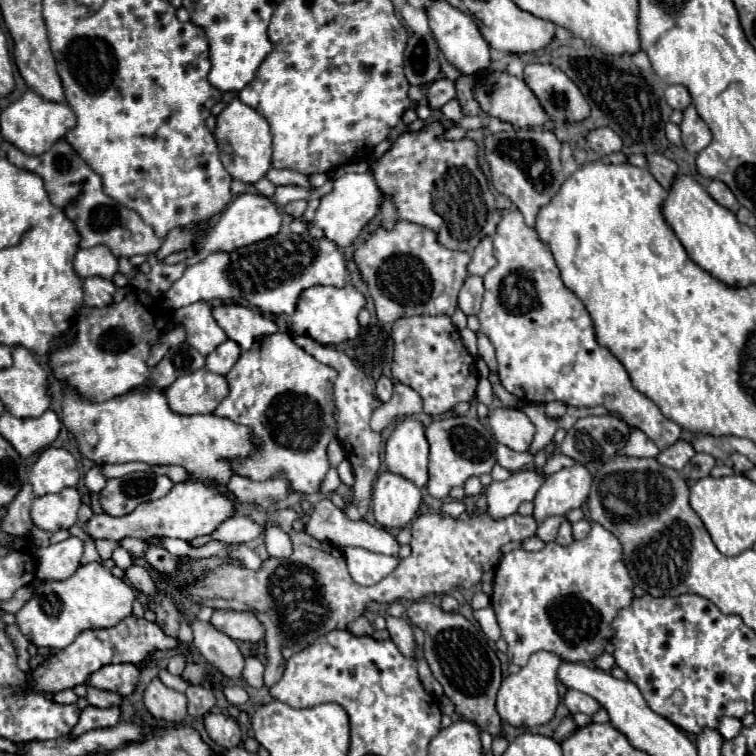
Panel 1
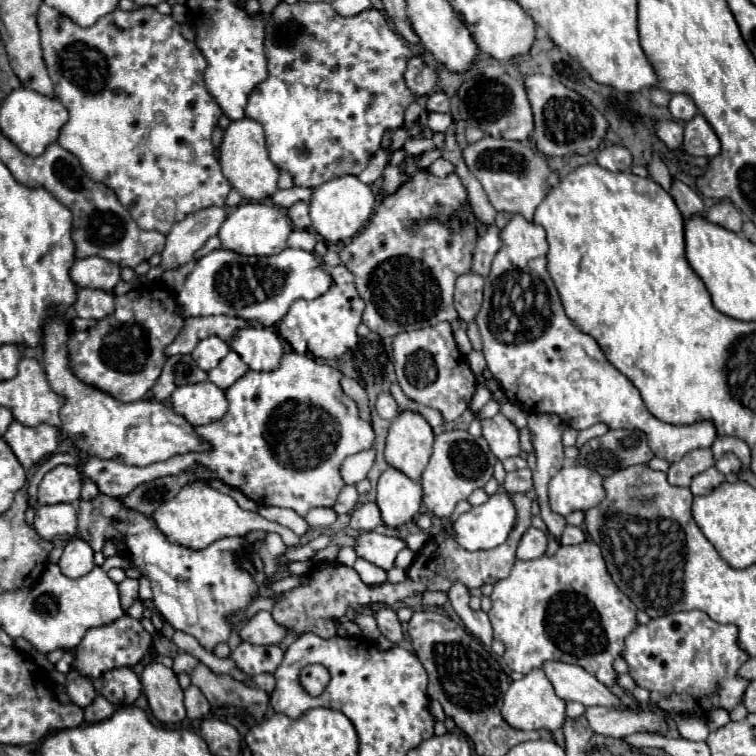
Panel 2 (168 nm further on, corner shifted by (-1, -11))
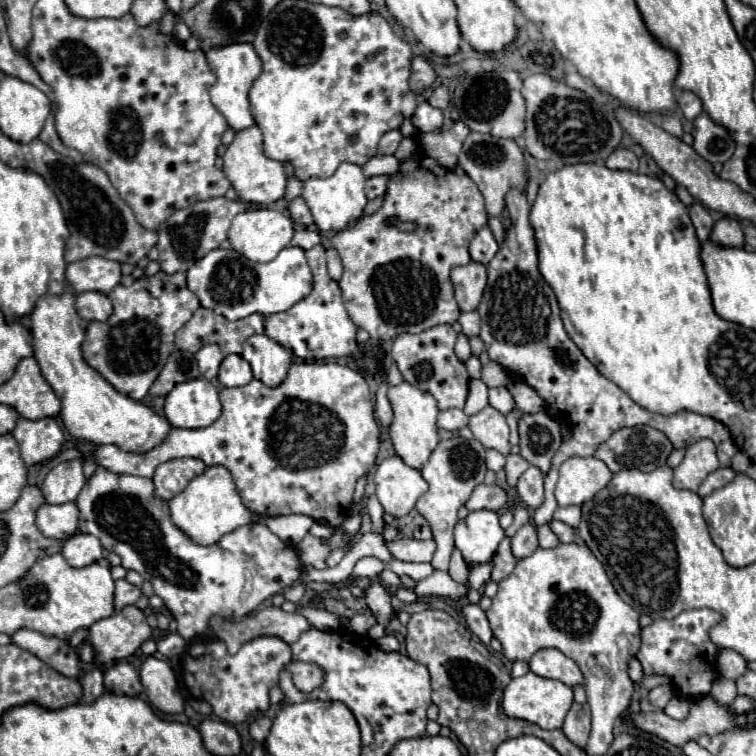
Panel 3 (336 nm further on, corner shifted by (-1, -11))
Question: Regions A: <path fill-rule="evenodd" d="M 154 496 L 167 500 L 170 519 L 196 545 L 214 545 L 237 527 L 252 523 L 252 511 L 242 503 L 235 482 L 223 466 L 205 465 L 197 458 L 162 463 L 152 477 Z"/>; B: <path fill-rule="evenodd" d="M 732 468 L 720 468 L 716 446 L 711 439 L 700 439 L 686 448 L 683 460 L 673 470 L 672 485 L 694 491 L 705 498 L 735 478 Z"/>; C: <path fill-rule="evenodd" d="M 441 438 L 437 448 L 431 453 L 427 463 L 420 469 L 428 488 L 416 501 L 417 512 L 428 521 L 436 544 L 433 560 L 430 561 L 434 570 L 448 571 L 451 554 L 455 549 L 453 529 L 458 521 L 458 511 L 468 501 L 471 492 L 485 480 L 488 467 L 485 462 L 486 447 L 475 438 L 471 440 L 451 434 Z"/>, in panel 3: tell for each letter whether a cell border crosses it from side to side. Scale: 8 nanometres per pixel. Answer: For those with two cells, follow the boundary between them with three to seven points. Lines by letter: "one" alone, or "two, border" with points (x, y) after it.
A: two, border (208, 468), (181, 492), (167, 501)
B: two, border (719, 468), (713, 470), (698, 485), (697, 491)
C: one

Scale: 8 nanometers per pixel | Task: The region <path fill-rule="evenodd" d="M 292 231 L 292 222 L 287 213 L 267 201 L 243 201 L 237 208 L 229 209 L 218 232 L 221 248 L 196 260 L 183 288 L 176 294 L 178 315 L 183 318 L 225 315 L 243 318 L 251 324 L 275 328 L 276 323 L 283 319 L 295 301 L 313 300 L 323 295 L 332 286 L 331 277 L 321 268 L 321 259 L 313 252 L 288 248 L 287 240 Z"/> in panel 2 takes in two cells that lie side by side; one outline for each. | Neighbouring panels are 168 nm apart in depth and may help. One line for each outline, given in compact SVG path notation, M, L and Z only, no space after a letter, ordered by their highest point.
M243 201L237 208L229 209L228 216L219 229L218 238L222 249L235 251L239 255L269 257L288 248L287 240L292 231L292 222L279 206L267 201Z
M286 248L269 257L216 249L196 260L183 288L176 294L178 315L183 318L225 315L275 328L295 301L316 299L331 288L331 277L321 268L320 262L313 252L298 248Z

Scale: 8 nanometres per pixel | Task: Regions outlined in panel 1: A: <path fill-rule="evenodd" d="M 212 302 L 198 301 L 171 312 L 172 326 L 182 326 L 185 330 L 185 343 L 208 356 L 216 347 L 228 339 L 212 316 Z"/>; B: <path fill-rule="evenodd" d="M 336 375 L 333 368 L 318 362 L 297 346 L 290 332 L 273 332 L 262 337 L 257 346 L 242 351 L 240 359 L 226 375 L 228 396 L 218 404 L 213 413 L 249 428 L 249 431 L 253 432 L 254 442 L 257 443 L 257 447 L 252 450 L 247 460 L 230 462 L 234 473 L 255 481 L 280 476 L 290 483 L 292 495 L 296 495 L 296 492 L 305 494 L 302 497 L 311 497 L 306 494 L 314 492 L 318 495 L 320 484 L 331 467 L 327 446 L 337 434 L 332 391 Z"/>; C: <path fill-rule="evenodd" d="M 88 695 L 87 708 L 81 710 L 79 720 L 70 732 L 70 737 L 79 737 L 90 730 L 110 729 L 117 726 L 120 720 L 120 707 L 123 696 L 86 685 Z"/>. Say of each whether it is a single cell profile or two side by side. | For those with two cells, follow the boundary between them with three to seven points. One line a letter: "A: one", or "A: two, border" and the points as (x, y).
A: one
B: one
C: two, border (89, 705), (101, 708), (115, 706), (119, 709)

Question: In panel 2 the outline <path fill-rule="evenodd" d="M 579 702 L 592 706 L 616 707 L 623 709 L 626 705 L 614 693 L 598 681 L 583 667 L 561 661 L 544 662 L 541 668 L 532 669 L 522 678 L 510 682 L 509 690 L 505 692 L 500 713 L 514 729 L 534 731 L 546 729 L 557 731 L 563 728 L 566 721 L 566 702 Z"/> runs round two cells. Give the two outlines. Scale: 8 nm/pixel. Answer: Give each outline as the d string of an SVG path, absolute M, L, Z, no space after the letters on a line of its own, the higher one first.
M555 660L544 662L541 669L555 688L555 694L563 701L583 703L586 707L623 709L626 706L607 686L581 666Z
M541 668L532 669L530 673L524 674L521 679L510 682L509 690L505 692L500 713L511 727L523 731L534 731L536 729L557 731L563 728L567 717L566 701L555 694L555 688Z

